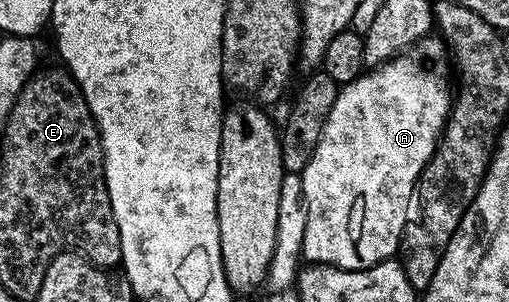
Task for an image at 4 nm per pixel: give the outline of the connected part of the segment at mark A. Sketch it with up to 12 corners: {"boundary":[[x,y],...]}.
{"boundary":[[430,34],[339,87],[302,255],[391,259],[450,116]]}

